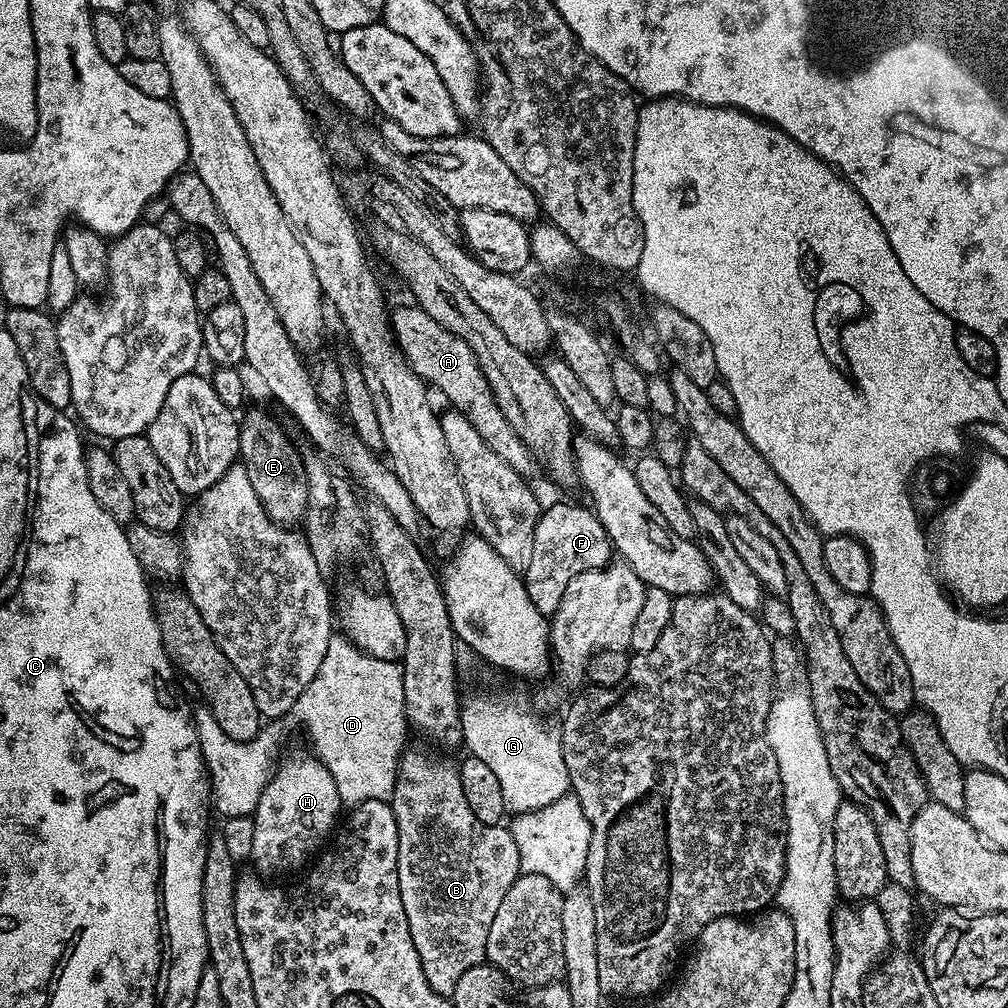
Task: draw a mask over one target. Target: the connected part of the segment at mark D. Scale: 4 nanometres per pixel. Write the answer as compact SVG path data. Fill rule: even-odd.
M333 634L330 646L326 646L326 658L322 658L322 666L318 666L318 674L314 674L314 682L302 690L286 720L287 723L304 724L305 730L312 735L311 751L330 770L338 786L341 805L355 806L371 800L391 801L400 753L406 748L404 731L410 728L404 715L404 670L397 661L374 658L347 636Z

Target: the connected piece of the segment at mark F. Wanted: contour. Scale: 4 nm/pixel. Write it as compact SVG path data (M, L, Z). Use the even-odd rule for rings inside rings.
M552 504L548 508L547 505L541 511L540 521L534 526L530 562L522 569L526 594L530 594L530 602L534 602L534 610L538 610L546 618L551 618L558 610L558 602L562 602L562 594L566 594L566 586L570 586L570 578L578 578L578 574L591 568L604 568L613 556L612 540L591 507L584 505L583 508L580 504Z

